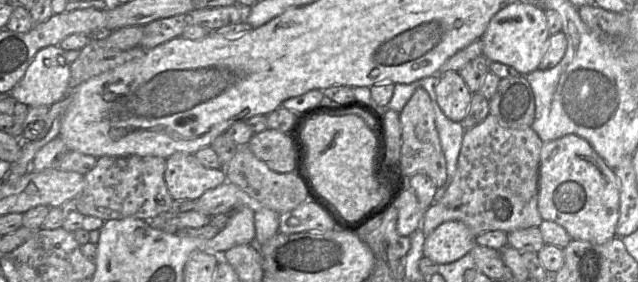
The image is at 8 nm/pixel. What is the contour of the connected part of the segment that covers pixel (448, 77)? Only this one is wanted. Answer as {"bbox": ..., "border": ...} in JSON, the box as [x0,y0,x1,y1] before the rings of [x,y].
{"bbox":[436,71,472,122],"border":[[[458,71],[438,74],[436,99],[442,112],[450,120],[461,122],[467,115],[472,94]]]}

